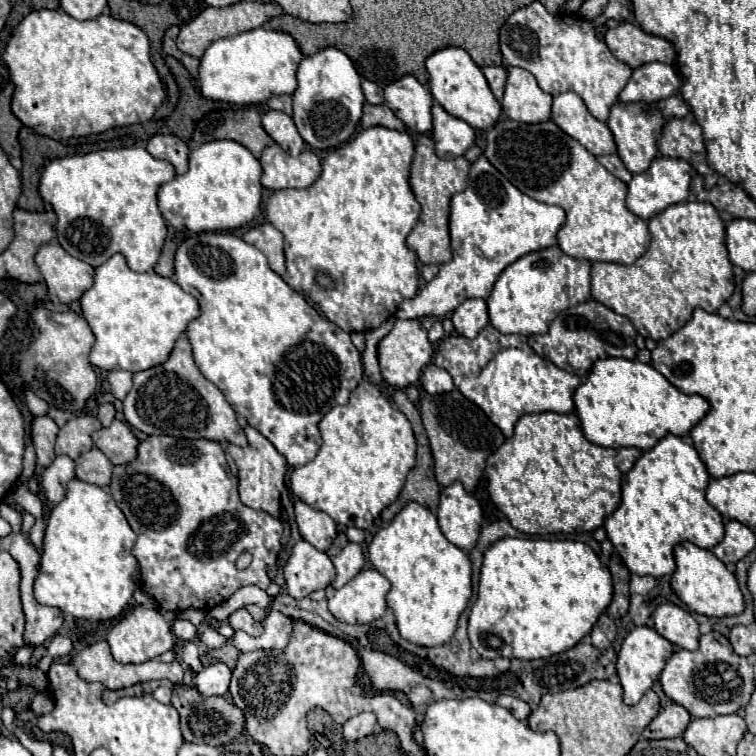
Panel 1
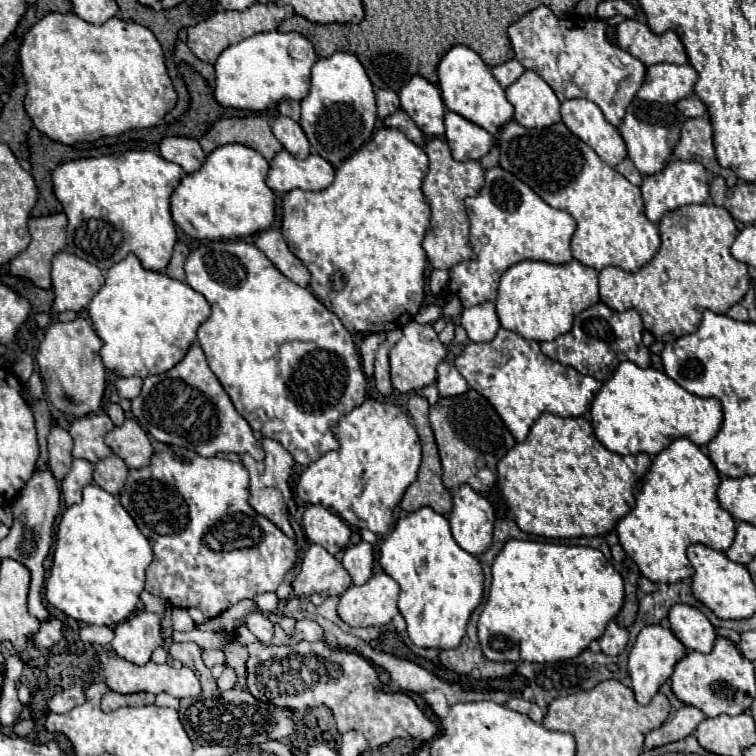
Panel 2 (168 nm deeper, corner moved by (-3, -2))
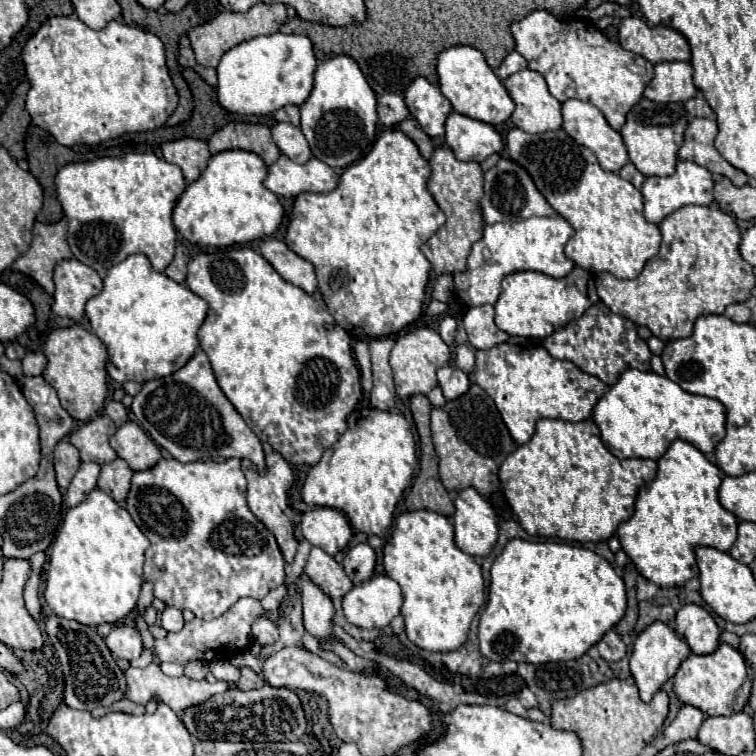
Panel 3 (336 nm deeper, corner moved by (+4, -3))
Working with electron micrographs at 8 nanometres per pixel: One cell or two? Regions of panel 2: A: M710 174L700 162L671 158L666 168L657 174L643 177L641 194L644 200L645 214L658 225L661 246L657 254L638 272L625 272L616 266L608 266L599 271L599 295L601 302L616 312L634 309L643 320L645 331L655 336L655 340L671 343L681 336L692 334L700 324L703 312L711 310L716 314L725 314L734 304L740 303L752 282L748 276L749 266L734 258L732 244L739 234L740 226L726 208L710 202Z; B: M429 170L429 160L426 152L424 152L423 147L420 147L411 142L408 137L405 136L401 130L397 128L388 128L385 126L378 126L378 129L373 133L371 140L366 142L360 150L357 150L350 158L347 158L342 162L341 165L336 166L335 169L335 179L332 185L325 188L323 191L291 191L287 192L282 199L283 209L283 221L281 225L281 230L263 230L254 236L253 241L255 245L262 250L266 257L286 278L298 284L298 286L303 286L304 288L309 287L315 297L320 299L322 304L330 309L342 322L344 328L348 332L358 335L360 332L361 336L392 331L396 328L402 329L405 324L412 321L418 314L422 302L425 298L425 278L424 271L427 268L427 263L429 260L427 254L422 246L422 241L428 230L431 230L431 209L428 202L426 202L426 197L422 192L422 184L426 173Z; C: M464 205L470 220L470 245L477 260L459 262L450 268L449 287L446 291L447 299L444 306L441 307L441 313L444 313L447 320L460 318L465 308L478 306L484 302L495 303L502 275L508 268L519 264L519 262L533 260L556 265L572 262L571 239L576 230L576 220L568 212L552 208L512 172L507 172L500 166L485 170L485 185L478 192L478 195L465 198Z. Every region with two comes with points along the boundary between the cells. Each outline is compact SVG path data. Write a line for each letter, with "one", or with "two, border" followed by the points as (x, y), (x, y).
A: two, border (709, 202), (687, 203), (676, 207), (669, 211), (657, 224)
B: two, border (281, 230), (287, 247), (309, 271), (309, 286)
C: one

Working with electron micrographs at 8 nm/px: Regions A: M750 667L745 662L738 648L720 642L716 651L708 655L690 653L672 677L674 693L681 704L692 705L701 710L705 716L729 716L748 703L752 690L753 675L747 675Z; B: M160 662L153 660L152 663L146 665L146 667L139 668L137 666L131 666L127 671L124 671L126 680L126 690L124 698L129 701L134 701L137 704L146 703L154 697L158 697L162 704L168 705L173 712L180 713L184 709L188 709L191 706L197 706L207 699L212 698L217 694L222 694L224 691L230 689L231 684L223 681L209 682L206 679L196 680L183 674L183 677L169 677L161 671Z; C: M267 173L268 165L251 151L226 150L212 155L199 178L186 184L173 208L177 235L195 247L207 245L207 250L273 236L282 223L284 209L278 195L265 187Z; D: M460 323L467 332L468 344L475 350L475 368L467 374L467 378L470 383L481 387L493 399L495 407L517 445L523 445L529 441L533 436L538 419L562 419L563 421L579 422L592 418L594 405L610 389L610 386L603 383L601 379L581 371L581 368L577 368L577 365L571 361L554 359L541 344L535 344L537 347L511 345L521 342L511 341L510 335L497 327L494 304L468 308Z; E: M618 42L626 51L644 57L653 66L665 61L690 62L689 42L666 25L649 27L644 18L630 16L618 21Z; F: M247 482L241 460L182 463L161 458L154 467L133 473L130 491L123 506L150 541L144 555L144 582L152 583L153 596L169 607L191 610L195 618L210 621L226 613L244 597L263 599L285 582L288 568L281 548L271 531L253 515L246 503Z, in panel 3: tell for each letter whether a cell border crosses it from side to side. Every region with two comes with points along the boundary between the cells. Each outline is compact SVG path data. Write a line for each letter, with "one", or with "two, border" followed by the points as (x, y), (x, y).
A: one
B: one
C: one
D: two, border (510, 341), (494, 344), (489, 348), (475, 350)
E: one
F: one

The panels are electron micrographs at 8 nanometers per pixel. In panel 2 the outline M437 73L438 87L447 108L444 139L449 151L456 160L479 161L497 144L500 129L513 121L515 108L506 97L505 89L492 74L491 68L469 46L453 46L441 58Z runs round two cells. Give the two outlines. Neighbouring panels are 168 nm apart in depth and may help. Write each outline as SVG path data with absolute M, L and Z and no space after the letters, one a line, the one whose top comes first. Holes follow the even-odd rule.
M453 46L441 58L437 68L439 90L447 110L460 114L463 118L476 123L490 134L499 135L499 131L508 122L513 121L515 108L508 100L505 89L492 74L491 68L469 46Z
M451 110L445 112L444 125L445 142L456 160L479 161L497 144L495 135Z

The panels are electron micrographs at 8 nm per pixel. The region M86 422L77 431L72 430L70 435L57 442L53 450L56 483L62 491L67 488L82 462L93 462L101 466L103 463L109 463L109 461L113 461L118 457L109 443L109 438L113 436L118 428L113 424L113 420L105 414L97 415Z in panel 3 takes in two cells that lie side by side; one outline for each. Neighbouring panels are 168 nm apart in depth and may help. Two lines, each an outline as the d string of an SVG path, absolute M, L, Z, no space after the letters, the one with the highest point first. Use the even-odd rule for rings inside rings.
M97 415L86 421L77 431L66 436L69 443L77 448L82 462L93 462L101 466L103 463L115 460L118 455L115 453L109 438L117 431L113 420L105 415Z
M66 438L57 442L53 453L56 483L63 491L79 470L82 461L78 449L73 447L73 444L69 443Z

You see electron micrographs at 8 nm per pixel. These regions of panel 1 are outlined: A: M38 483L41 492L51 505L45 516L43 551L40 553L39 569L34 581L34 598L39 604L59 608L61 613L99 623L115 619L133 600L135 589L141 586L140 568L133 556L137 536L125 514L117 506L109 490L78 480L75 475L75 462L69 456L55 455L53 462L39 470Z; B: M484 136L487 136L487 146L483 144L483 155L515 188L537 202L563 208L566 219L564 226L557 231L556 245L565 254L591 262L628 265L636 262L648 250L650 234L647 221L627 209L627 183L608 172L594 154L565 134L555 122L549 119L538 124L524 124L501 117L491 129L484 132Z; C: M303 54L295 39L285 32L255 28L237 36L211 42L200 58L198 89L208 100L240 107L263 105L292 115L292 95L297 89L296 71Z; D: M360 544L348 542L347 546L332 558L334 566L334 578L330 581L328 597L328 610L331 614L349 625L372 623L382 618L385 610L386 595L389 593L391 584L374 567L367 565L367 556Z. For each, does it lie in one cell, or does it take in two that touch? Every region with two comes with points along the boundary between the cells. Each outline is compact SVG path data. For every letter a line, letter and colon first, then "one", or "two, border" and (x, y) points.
A: two, border (75, 477), (65, 485), (64, 495), (61, 499), (51, 506)
B: one
C: two, border (291, 95), (289, 93), (275, 94), (266, 102)
D: two, border (367, 565), (342, 586), (329, 590)

